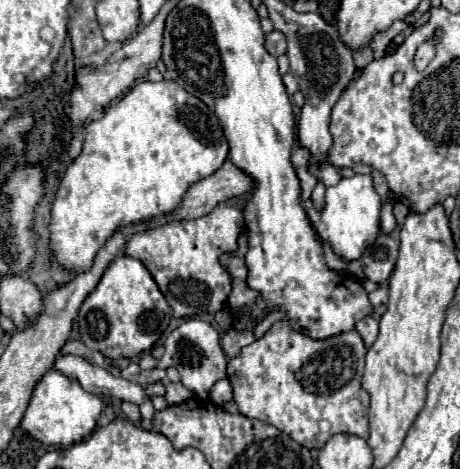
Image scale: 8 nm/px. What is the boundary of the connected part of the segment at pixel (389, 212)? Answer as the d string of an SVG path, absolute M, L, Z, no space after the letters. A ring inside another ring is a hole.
M389 195L387 202L382 205L380 215L381 232L388 234L392 232L396 226L397 222L393 214L393 199L392 196Z

